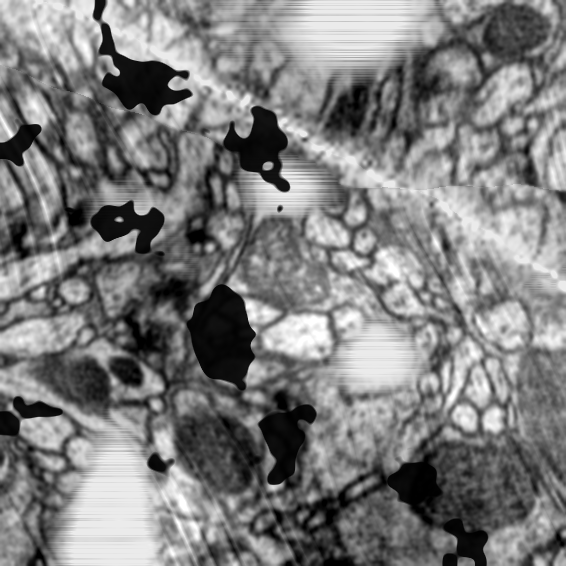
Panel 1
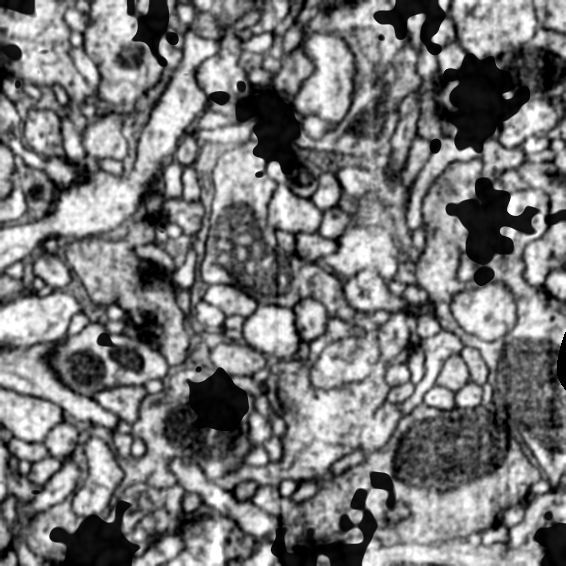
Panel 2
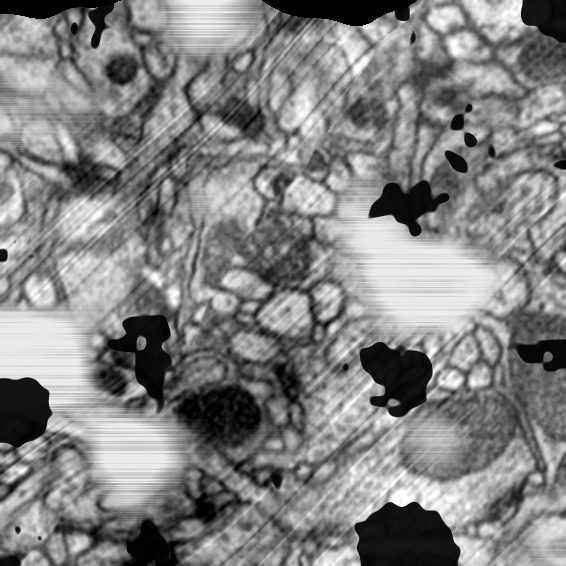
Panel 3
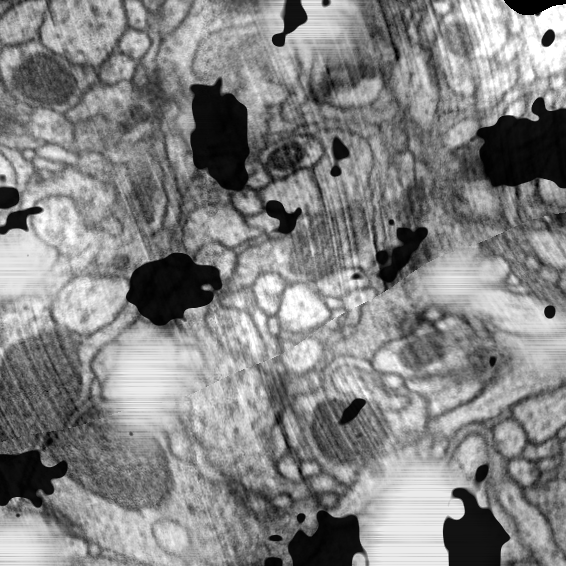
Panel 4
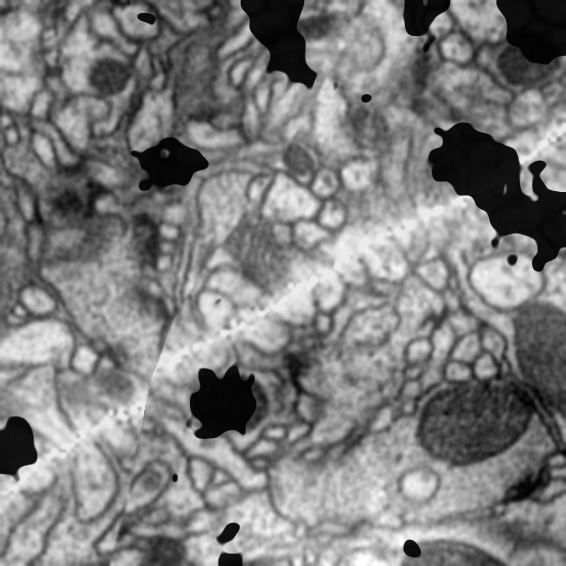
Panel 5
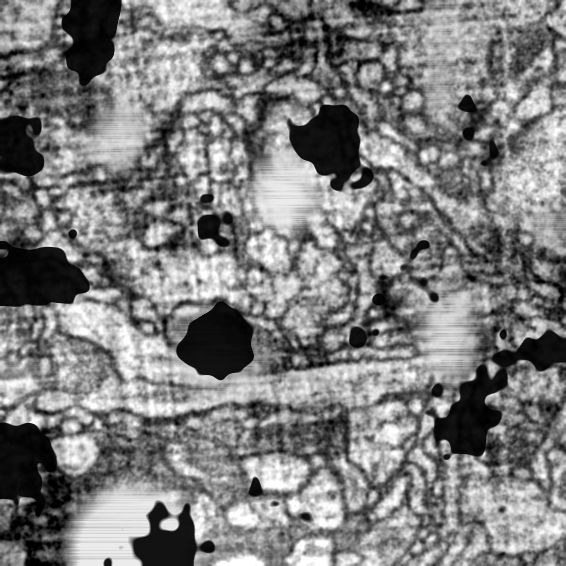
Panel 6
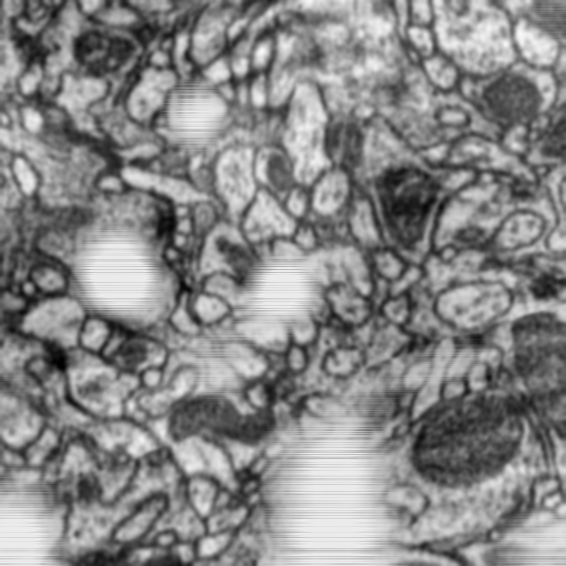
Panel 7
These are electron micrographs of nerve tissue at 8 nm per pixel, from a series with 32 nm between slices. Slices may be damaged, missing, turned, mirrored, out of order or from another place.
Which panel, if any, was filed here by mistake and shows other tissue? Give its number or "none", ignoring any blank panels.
6

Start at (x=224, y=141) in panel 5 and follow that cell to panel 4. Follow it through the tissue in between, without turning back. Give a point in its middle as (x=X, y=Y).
(x=367, y=88)

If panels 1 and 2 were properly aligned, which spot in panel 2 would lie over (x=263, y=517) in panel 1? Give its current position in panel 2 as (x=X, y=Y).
(x=244, y=486)

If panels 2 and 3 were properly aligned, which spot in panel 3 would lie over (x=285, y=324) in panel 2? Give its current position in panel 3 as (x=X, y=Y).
(x=300, y=307)

